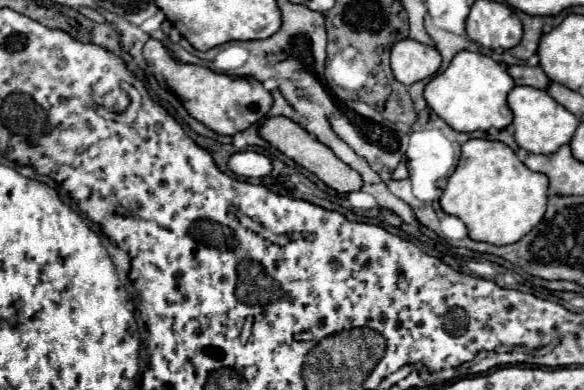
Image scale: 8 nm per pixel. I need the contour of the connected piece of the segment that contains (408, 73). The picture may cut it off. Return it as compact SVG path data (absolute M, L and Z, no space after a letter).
M405 38L391 48L391 70L395 78L405 86L433 76L439 66L441 56L433 46Z

